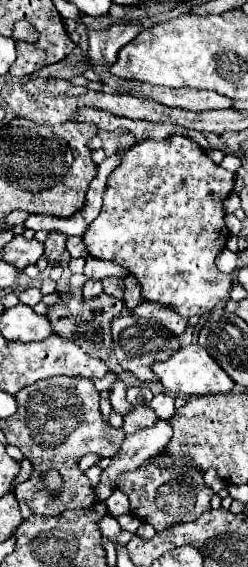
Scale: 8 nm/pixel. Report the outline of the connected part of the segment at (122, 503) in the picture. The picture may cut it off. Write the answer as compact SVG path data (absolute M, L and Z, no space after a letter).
M118 489L106 499L106 505L108 505L108 511L110 511L112 517L120 517L120 515L130 513L128 497L126 497L122 491L118 491Z

